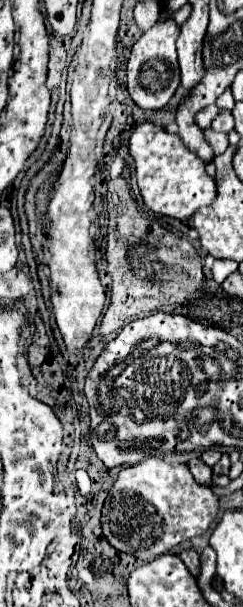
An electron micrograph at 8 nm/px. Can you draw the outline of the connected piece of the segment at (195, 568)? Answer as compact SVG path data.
M187 549L187 551L183 551L179 557L181 557L181 561L189 567L189 571L197 577L197 573L199 573L199 553L197 553L195 549Z

